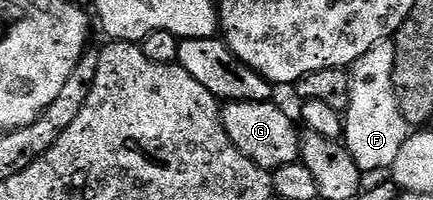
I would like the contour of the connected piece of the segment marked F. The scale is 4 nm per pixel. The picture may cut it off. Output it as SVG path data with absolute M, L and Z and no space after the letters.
M382 40L349 69L351 103L345 109L345 143L364 174L390 169L409 135L409 125L395 93L394 66L395 45L391 40Z

